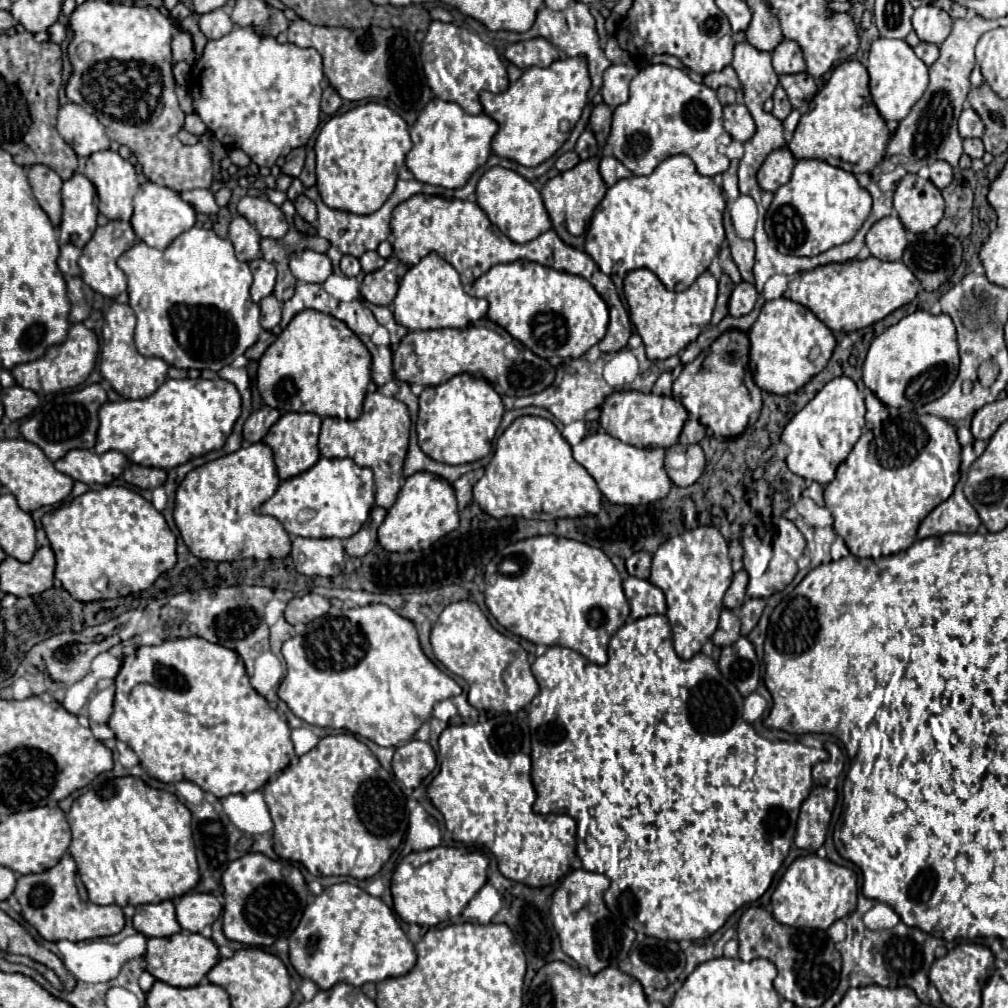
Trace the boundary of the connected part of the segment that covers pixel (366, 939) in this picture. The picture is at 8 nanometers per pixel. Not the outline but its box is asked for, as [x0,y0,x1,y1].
[289,883,417,989]

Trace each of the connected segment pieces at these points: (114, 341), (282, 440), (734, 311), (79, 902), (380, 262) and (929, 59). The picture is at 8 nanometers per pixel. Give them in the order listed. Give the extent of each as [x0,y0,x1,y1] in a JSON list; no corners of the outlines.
[[99,303,169,399],[265,413,321,481],[729,281,757,317],[15,853,125,941],[359,251,385,273],[913,43,939,67]]

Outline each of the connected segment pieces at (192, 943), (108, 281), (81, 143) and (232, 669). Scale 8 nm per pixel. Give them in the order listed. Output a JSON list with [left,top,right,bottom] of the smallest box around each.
[[145,933,221,987],[79,221,137,297],[57,103,109,157],[109,637,295,799]]

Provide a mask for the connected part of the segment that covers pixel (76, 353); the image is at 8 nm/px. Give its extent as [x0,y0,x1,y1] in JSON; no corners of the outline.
[11,323,99,393]

